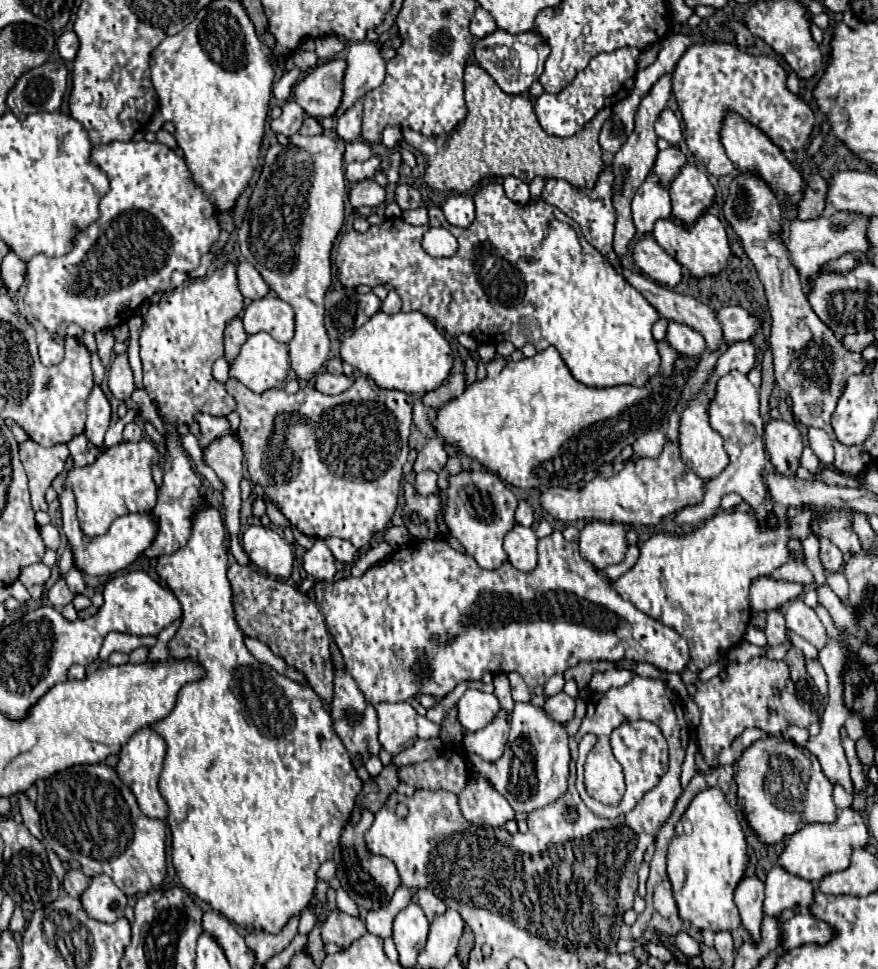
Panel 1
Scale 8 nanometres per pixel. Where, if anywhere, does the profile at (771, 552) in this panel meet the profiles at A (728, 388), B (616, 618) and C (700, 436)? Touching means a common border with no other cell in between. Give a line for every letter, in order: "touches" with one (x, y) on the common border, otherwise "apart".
A: touches (701, 524)
B: touches (654, 619)
C: apart

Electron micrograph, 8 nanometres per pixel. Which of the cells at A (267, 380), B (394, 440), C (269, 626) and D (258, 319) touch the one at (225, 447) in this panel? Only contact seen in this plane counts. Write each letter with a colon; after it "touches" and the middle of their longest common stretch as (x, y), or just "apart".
A: apart
B: touches (242, 456)
C: touches (243, 564)
D: apart

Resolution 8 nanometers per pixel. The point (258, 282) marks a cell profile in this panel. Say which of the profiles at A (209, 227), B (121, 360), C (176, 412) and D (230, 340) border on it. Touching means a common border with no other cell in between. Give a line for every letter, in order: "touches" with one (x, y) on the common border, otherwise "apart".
A: apart
B: apart
C: touches (238, 283)
D: apart

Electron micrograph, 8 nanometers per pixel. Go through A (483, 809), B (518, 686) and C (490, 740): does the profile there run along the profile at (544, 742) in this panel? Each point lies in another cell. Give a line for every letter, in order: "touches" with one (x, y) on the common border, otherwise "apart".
A: touches (499, 792)
B: touches (522, 702)
C: touches (503, 750)

